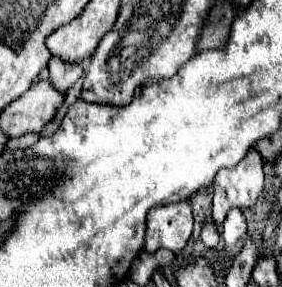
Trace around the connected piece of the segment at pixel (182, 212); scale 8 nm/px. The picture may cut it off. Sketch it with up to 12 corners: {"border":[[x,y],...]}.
{"border":[[188,201],[148,213],[146,245],[180,253],[192,235]]}

